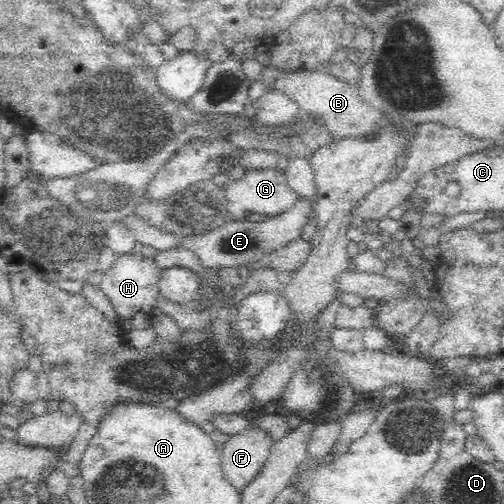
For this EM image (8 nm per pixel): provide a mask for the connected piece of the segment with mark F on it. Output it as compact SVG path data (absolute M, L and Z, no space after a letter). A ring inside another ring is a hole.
M249 426L221 446L221 471L228 482L244 490L266 462L273 440L261 428Z

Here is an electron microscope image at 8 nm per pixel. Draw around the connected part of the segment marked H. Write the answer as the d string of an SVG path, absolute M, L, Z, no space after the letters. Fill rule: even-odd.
M133 253L117 257L108 270L101 272L103 276L98 287L107 296L109 305L118 317L130 319L138 312L148 314L153 307L156 308L156 297L159 295L157 282L162 270L157 266L154 257L146 258Z

